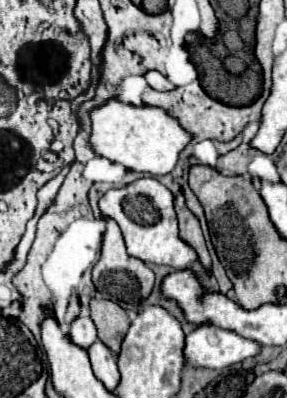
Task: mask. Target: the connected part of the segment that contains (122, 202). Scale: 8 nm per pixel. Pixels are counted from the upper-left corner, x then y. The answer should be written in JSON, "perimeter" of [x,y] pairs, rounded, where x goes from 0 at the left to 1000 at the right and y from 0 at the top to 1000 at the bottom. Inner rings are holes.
{"perimeter":[[[484,447],[429,472],[387,472],[345,503],[352,538],[394,548],[436,598],[449,643],[470,643],[526,663],[582,663],[603,673],[645,673],[679,663],[686,633],[624,593],[617,543],[603,528],[603,487],[540,447]]]}

